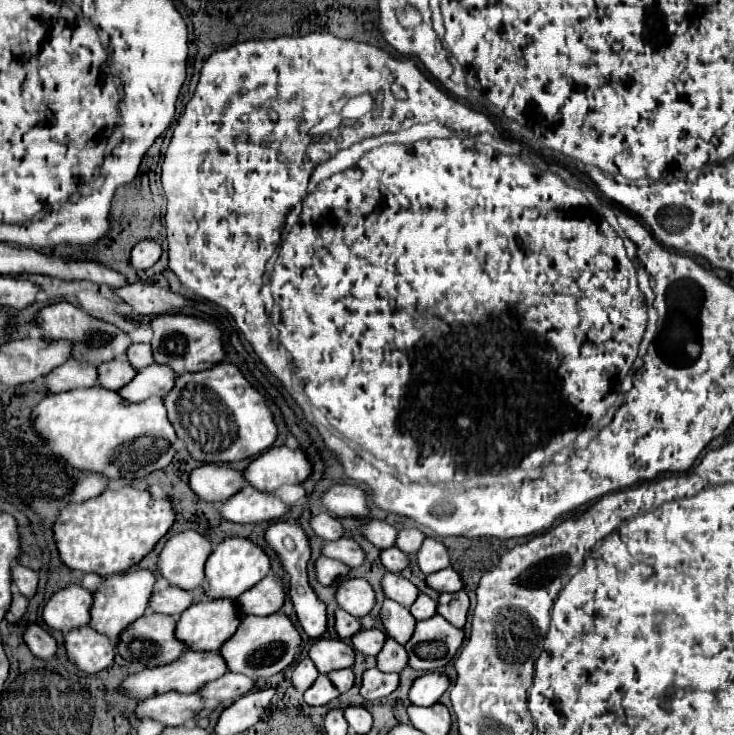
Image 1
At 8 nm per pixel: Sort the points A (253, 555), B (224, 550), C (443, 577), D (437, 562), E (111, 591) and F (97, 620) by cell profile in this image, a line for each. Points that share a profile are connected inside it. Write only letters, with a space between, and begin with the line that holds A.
A B
C
D
E F

